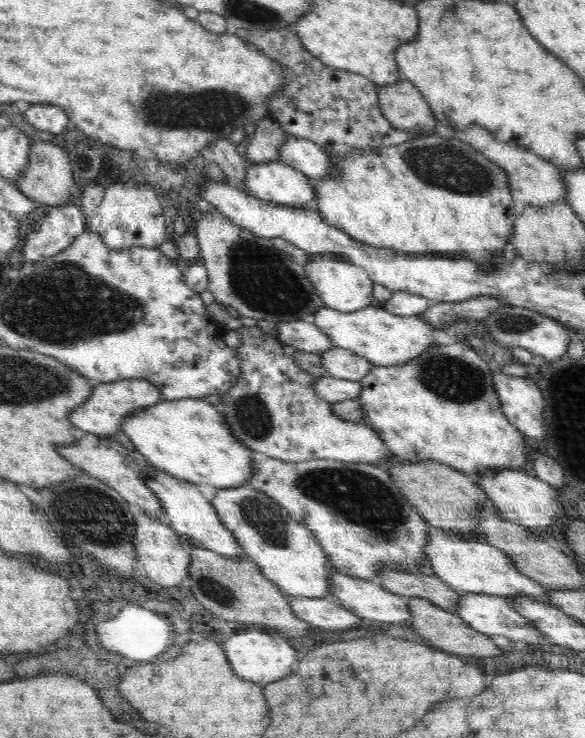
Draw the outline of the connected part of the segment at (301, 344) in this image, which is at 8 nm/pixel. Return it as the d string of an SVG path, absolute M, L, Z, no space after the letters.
M294 320L292 322L276 323L277 338L297 350L313 352L321 355L335 348L332 339L324 334L316 323Z

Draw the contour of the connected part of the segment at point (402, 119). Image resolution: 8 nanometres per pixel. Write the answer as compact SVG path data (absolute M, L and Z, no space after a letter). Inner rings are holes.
M405 78L399 79L396 84L378 87L378 100L382 114L398 130L429 132L438 126L438 121L432 114L432 109L423 97L423 94L415 87L415 84L412 84Z

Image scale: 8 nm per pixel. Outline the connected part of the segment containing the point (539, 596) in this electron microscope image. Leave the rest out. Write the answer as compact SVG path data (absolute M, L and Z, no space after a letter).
M436 528L436 530L430 530L424 549L435 576L461 594L472 592L492 594L505 599L523 596L548 603L549 588L520 573L514 561L504 551L482 540L481 537L464 538L451 532L446 536L442 530Z

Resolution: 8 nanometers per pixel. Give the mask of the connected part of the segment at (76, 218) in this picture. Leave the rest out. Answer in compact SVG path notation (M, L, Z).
M66 204L66 208L58 206L48 210L48 214L46 210L40 213L40 223L26 234L22 248L24 262L33 263L62 252L86 230L87 220L81 204Z

